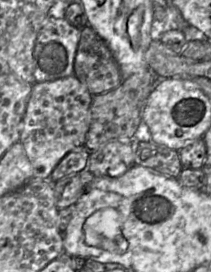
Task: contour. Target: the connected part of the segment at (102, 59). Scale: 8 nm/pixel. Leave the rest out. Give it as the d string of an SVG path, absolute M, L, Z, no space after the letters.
M90 26L80 29L74 58L74 75L92 96L115 89L122 82L111 51Z

